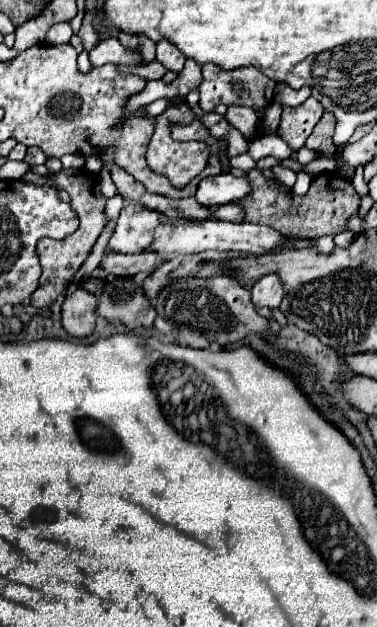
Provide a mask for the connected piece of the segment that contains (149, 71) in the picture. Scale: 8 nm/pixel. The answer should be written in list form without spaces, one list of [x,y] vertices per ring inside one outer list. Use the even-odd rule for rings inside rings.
[[[156,59],[150,61],[150,63],[146,63],[144,67],[136,67],[136,69],[132,69],[132,67],[120,67],[120,71],[122,73],[136,73],[136,75],[144,77],[146,81],[161,80],[166,72],[163,65],[156,61]]]

